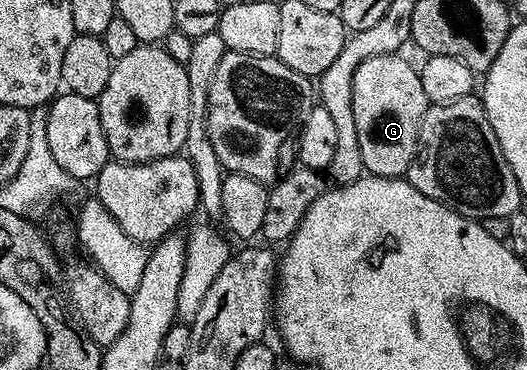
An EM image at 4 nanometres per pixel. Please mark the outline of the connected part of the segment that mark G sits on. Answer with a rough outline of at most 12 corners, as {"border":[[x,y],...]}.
{"border":[[369,57],[353,73],[367,175],[406,176],[429,104],[416,64]]}

